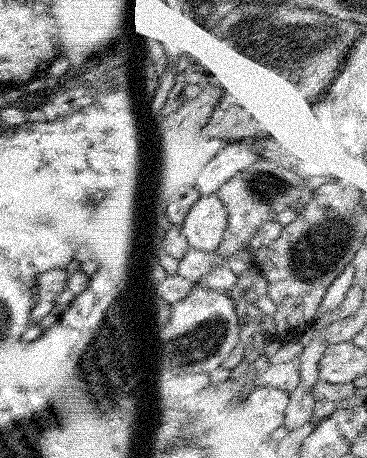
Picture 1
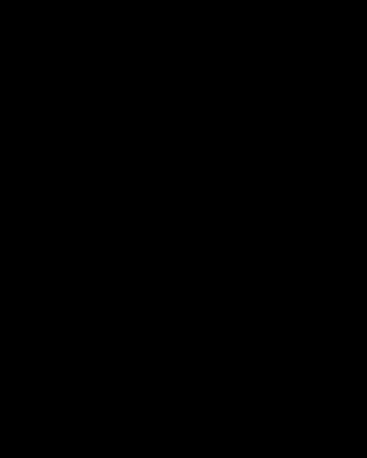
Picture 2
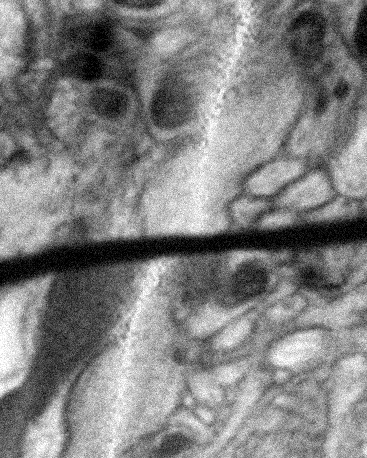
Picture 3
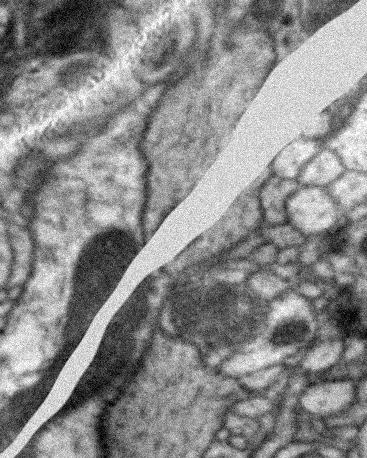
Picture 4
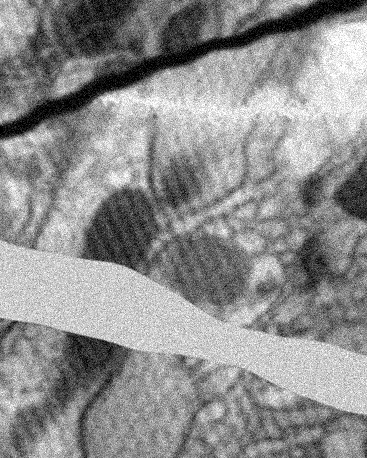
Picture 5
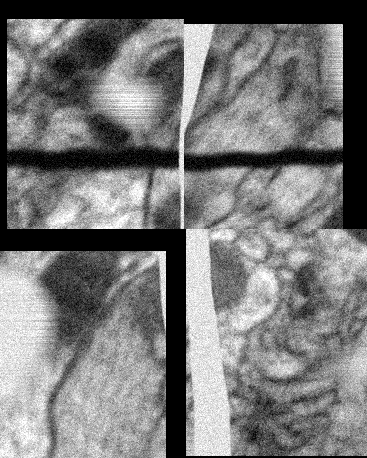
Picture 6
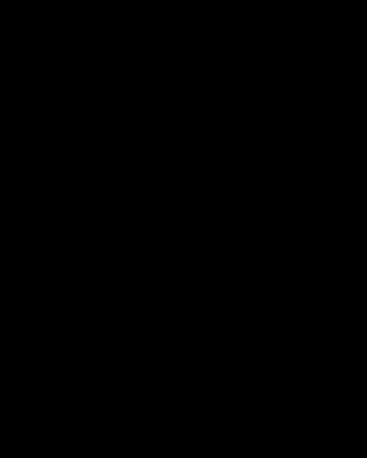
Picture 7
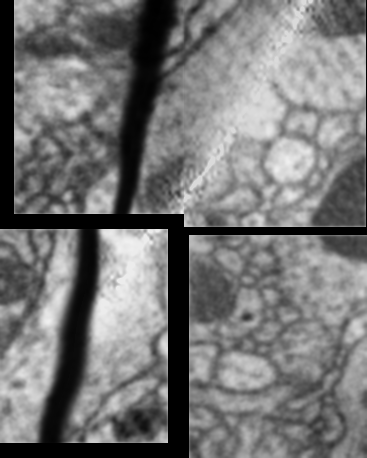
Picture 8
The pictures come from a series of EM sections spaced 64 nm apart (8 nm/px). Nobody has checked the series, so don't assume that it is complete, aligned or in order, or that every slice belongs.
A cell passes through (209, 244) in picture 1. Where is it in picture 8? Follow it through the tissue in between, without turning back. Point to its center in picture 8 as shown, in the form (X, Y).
(290, 159)

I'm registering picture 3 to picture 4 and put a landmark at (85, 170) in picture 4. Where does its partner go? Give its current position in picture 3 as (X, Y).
(105, 233)

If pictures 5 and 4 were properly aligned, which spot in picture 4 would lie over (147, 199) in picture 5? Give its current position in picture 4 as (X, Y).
(137, 235)

